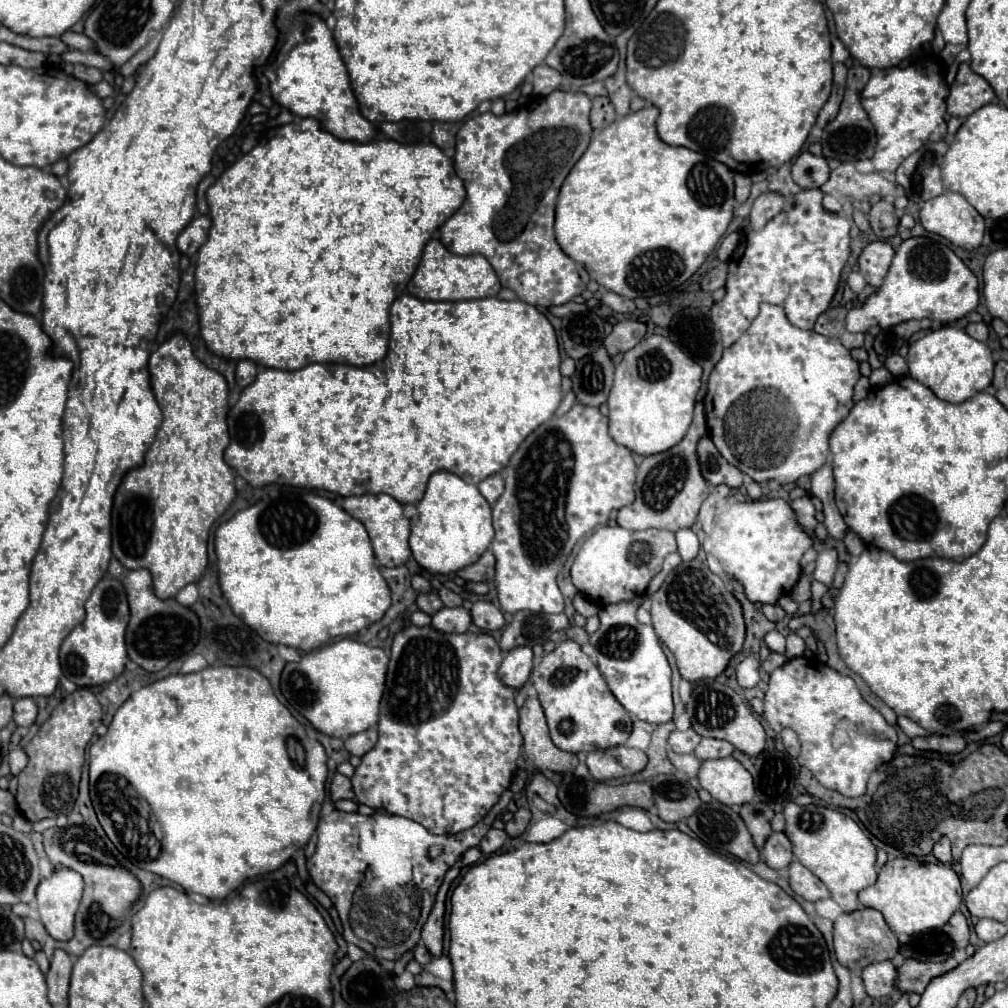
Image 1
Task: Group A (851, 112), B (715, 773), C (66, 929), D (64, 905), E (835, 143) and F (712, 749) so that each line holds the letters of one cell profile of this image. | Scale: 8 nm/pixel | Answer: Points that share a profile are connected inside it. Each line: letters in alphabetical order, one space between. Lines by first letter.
A E
B
C D
F

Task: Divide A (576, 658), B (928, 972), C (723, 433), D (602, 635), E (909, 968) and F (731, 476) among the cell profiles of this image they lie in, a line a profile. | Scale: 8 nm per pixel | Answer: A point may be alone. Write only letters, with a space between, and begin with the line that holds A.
A
B E
C
D
F

